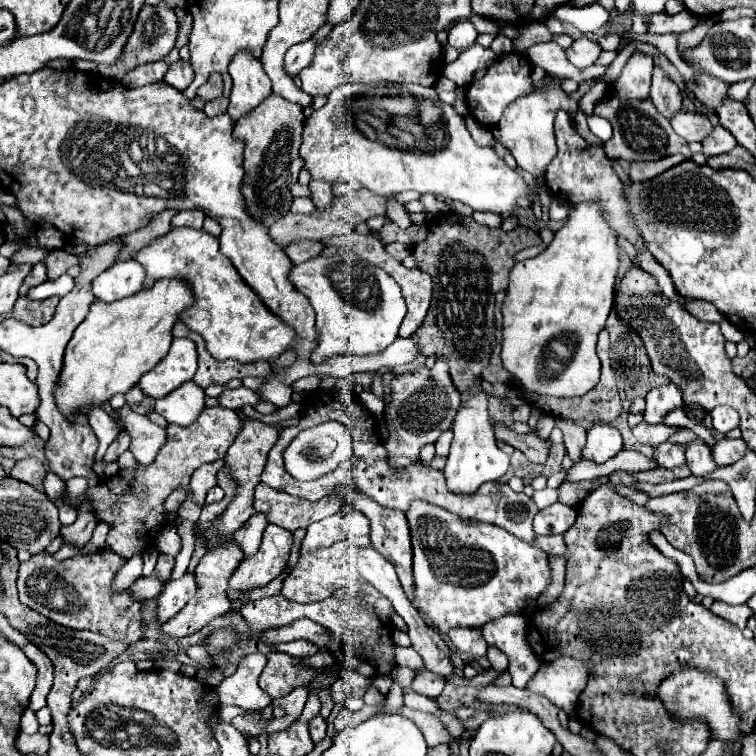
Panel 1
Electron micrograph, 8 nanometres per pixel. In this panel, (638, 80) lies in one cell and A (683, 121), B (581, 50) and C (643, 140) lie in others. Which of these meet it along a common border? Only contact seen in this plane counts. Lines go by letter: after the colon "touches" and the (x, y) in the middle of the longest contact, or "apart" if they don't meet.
A: apart
B: apart
C: touches (626, 97)

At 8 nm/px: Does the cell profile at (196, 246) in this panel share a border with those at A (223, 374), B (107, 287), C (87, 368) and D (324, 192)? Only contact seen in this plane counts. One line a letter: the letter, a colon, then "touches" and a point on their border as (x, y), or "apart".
A: touches (212, 355)
B: touches (142, 268)
C: touches (180, 280)
D: apart

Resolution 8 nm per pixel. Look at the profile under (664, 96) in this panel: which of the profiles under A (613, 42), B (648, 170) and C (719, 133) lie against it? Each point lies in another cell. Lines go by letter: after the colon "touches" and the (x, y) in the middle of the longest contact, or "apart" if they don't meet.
A: apart
B: apart
C: apart

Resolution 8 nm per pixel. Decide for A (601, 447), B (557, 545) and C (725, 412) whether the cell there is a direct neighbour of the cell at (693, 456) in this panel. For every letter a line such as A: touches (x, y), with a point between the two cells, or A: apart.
A: apart
B: apart
C: apart

